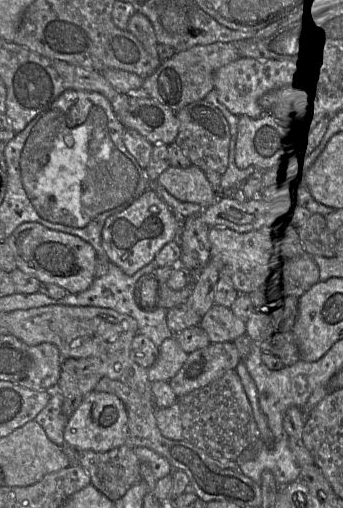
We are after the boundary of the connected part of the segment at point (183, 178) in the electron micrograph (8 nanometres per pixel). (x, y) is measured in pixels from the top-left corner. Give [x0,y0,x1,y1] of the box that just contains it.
[156,164,219,206]

